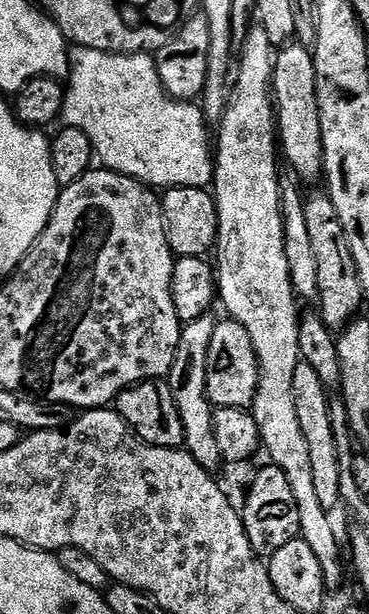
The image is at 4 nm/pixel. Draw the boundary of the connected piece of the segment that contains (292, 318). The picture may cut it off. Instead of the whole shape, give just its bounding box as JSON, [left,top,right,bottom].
[211,24,345,591]

